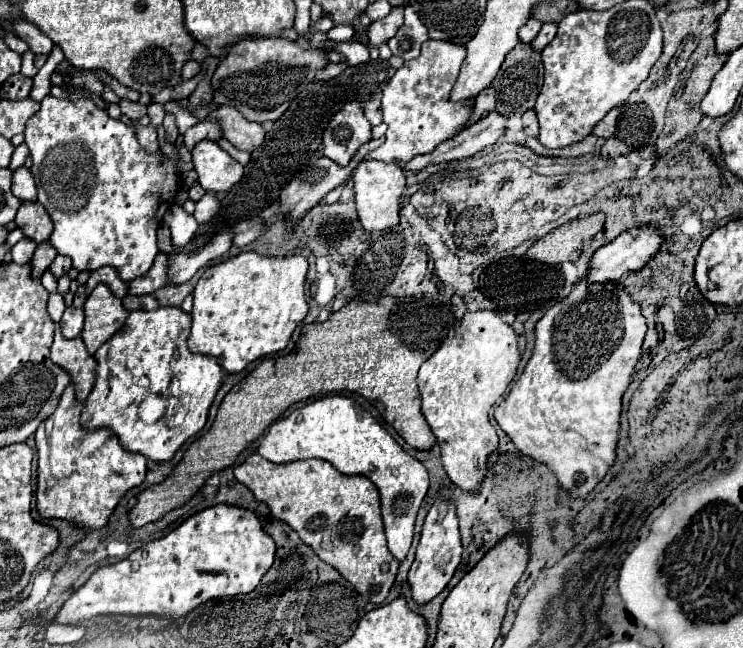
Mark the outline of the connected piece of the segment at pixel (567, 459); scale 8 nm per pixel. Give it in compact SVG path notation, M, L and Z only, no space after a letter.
M582 280L572 288L566 300L556 302L536 324L532 358L506 400L500 402L494 412L498 426L510 436L516 448L546 464L554 472L558 486L572 498L586 498L616 460L622 396L632 382L644 334L646 320L640 306L632 302L630 294L626 294L620 284L608 282L604 286L588 286L588 282Z

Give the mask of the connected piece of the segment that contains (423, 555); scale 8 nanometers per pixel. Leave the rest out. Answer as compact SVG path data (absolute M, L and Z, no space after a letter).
M438 498L432 504L432 508L424 520L420 544L416 550L416 560L408 574L408 584L412 590L414 602L422 606L422 604L428 604L432 598L436 598L446 588L446 584L452 580L460 562L462 562L462 544L460 544L460 532L458 532L456 506L450 500Z

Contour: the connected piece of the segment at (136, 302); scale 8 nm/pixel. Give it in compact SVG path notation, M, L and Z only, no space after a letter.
M146 294L146 296L126 296L124 300L124 308L126 310L156 310L160 304L154 298L154 294Z

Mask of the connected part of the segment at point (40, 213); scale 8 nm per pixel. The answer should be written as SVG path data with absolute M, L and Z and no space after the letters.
M22 202L16 224L24 232L26 238L30 238L36 244L48 242L52 234L52 220L48 218L48 212L38 202Z

